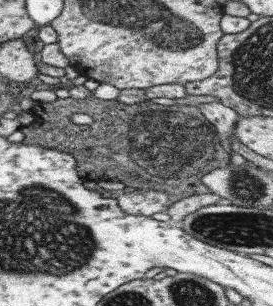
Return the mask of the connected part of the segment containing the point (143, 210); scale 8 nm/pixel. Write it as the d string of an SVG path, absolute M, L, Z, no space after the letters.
M138 187L135 189L134 192L119 192L114 195L122 212L145 217L150 217L156 212L166 212L170 205L167 190L157 192L156 190L140 190Z

